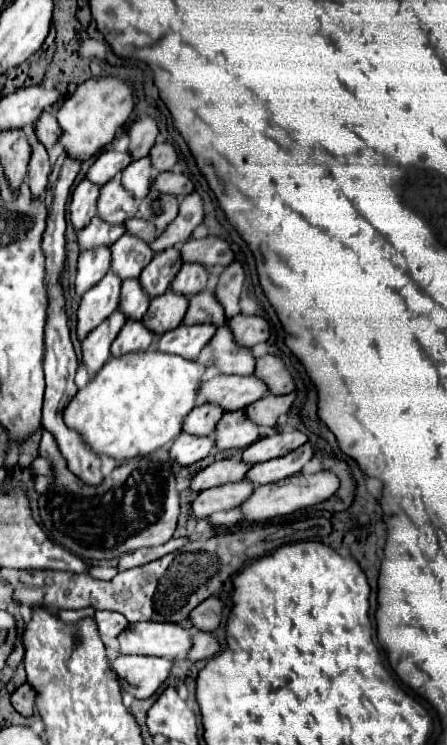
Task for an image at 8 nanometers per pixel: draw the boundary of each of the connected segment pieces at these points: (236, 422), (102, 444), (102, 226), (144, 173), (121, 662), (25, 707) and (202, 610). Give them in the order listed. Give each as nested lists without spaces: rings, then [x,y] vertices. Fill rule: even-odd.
[[[245,410],[225,412],[217,424],[215,444],[219,450],[247,448],[257,440],[259,440],[259,426],[255,422],[249,422]]]
[[[155,348],[139,354],[123,354],[123,358],[111,358],[95,374],[95,378],[69,402],[63,414],[65,424],[77,430],[97,454],[107,454],[115,460],[145,456],[165,446],[171,438],[179,436],[185,416],[191,412],[193,406],[197,406],[197,390],[201,386],[201,376],[205,374],[205,370],[207,364],[199,360],[185,360],[181,356],[159,352]]]
[[[95,216],[83,230],[77,232],[77,238],[79,238],[79,246],[87,250],[101,244],[111,246],[123,234],[125,234],[125,224],[109,224],[103,222],[99,216]]]
[[[141,158],[131,162],[121,176],[121,184],[137,198],[145,198],[145,194],[149,192],[151,184],[153,184],[153,166],[151,166],[151,158]]]
[[[125,654],[111,662],[111,668],[117,672],[123,690],[129,688],[135,698],[149,698],[169,678],[173,662],[167,658]]]
[[[23,684],[19,686],[13,694],[11,694],[11,704],[13,708],[23,714],[23,716],[31,716],[35,710],[35,690],[31,684]]]
[[[211,596],[211,598],[207,598],[203,604],[199,604],[199,606],[191,612],[191,622],[193,622],[199,630],[213,632],[213,630],[219,628],[223,608],[225,608],[223,598],[221,598],[221,596]]]

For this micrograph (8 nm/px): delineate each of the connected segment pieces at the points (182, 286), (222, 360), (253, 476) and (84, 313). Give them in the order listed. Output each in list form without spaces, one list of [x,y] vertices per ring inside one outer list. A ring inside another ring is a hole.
[[[185,262],[179,270],[179,274],[175,276],[175,280],[171,282],[171,288],[179,294],[193,296],[207,286],[207,280],[209,280],[209,274],[207,274],[207,268],[203,264]]]
[[[225,322],[223,326],[217,328],[217,334],[209,342],[213,346],[213,362],[223,374],[241,374],[241,376],[251,376],[255,372],[255,362],[257,358],[253,356],[251,348],[239,346],[233,338],[233,332],[229,324]]]
[[[307,442],[307,444],[299,446],[299,450],[293,450],[291,454],[287,454],[283,458],[273,458],[273,460],[251,466],[251,470],[247,472],[247,478],[253,480],[255,484],[279,482],[283,478],[289,478],[289,476],[301,472],[303,466],[311,458],[313,458],[313,446]]]
[[[105,274],[101,282],[97,282],[91,290],[87,290],[81,298],[77,310],[77,336],[83,340],[103,318],[107,318],[119,306],[119,286],[121,278],[115,274]]]

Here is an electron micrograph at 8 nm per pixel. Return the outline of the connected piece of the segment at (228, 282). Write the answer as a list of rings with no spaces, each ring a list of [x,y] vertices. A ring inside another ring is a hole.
[[[233,262],[225,268],[225,272],[219,276],[219,282],[215,286],[215,296],[225,308],[225,316],[233,318],[241,312],[239,298],[245,284],[245,270],[241,262]]]

